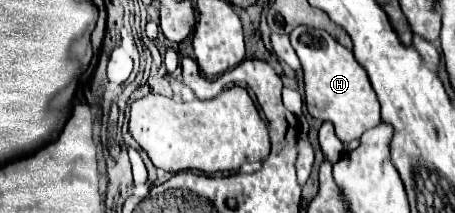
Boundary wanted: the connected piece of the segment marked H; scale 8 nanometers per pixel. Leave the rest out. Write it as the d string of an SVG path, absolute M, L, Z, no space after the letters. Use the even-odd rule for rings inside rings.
M297 26L289 34L289 38L295 54L301 60L305 82L305 104L313 118L321 122L331 122L335 126L337 138L343 144L359 138L365 130L381 122L377 96L373 94L369 78L365 78L365 70L361 70L351 50L343 48L325 30L309 26Z

